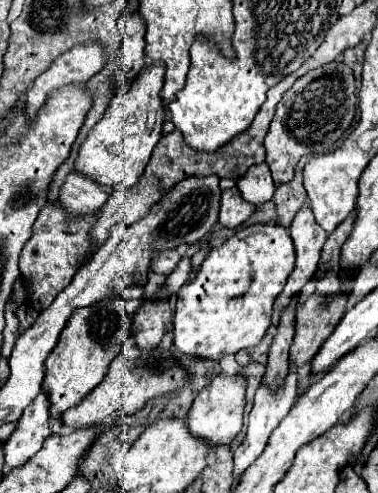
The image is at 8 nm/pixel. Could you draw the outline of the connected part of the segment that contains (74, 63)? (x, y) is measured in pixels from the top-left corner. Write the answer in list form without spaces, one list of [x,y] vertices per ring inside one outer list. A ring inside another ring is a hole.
[[[99,44],[75,46],[61,54],[47,72],[43,72],[27,92],[23,112],[29,120],[35,120],[43,104],[53,90],[69,84],[85,84],[93,74],[97,74],[105,64],[105,50]]]

